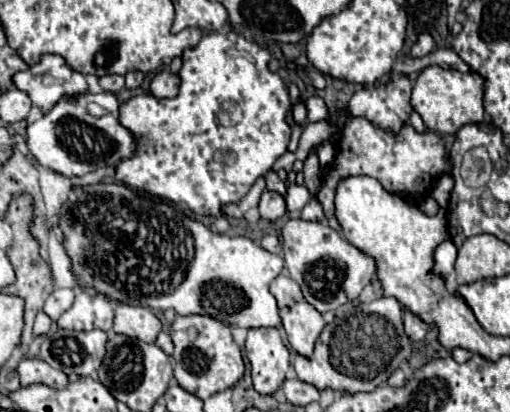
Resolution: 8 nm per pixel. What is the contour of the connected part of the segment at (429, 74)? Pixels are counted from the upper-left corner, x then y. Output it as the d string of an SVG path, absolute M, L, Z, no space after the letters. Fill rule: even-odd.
M431 65L423 69L415 81L411 105L423 117L425 125L431 131L455 135L463 125L485 121L483 97L485 97L485 79L477 71L459 73L453 69L443 69L439 65Z

